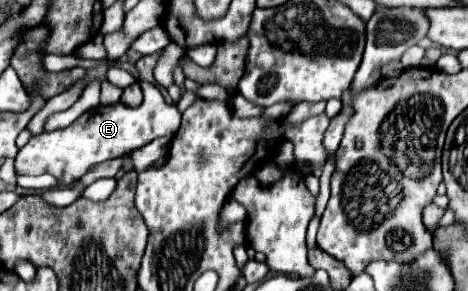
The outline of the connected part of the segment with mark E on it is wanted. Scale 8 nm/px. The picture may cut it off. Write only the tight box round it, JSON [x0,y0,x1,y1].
[16,82,180,186]

